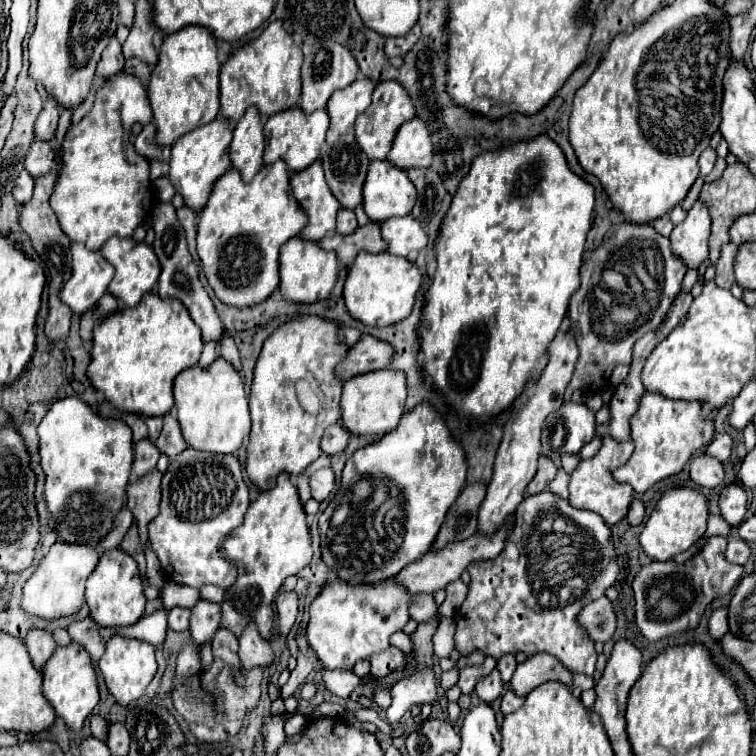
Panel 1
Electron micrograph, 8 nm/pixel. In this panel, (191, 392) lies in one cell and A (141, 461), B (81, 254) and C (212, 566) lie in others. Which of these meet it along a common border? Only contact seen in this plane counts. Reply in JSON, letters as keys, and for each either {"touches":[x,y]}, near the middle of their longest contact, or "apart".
{"A":"apart","B":"apart","C":{"touches":[211,452]}}

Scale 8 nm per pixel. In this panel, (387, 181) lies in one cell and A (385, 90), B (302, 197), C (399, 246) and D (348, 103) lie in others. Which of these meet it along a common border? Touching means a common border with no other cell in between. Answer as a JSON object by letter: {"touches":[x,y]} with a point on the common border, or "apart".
{"A":{"touches":[378,159]},"B":"apart","C":{"touches":[394,217]},"D":"apart"}

